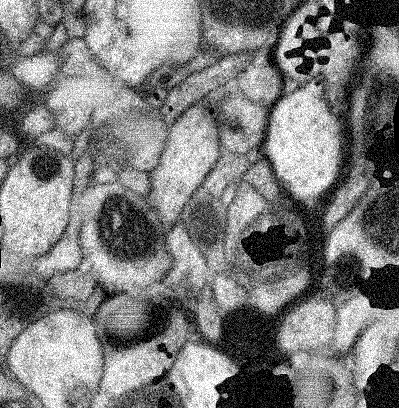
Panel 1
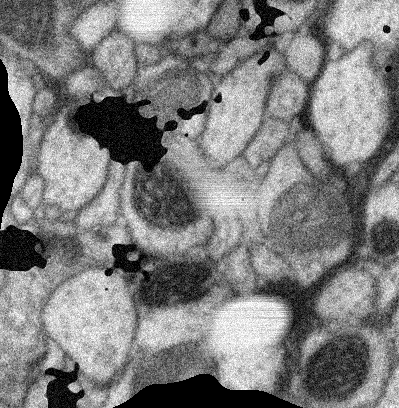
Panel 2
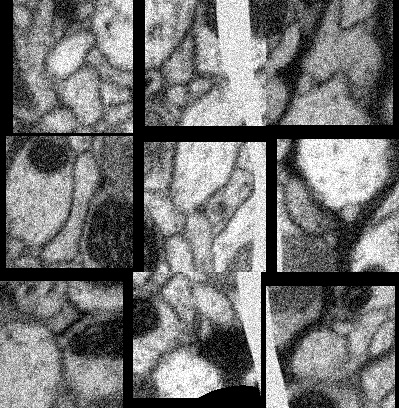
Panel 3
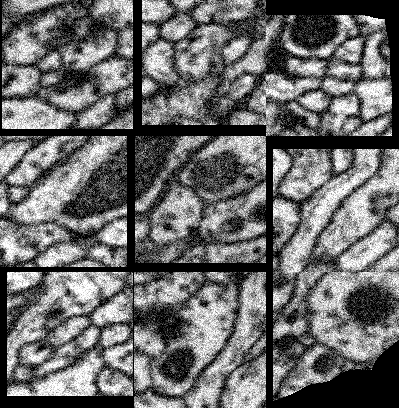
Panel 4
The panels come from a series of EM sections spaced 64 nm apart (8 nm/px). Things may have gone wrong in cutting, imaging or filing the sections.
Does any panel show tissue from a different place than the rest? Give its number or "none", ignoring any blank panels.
4

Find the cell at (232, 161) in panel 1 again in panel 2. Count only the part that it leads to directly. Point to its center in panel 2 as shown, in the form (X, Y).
(273, 135)

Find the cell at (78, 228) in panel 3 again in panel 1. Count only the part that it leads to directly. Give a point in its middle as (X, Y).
(63, 256)

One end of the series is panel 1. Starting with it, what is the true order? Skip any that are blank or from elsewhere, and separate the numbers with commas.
1, 2, 3

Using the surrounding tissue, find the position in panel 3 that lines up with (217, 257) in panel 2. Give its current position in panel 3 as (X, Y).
(157, 292)

